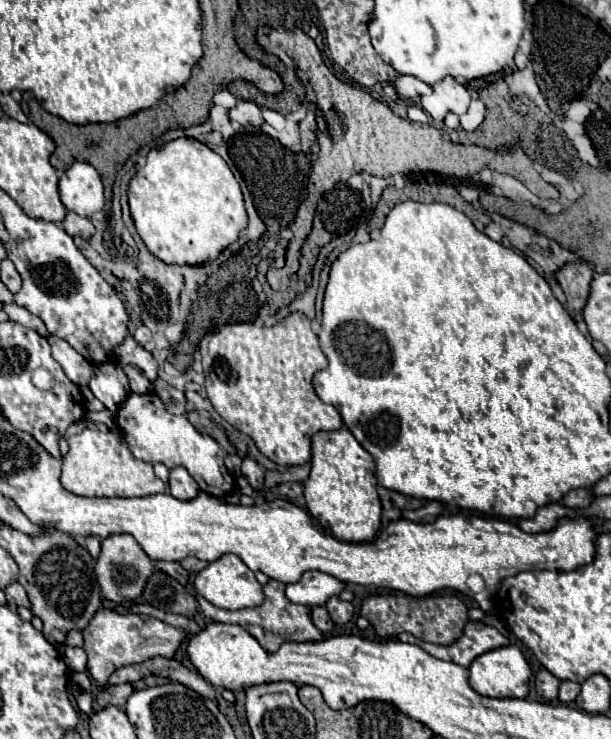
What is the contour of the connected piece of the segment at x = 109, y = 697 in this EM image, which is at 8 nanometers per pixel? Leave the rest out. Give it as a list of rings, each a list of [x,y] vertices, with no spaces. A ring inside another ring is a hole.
[[[137,681],[137,683],[123,683],[123,685],[111,685],[111,687],[105,687],[101,689],[101,693],[97,695],[97,703],[101,707],[107,707],[107,705],[115,705],[119,709],[125,709],[125,703],[127,703],[127,697],[133,693],[133,691],[139,691],[147,687],[145,681]]]

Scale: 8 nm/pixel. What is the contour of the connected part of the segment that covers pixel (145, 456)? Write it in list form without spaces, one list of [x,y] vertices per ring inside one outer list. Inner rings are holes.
[[[131,393],[125,405],[117,411],[117,425],[125,433],[125,441],[137,459],[147,463],[165,463],[169,469],[183,465],[189,475],[193,475],[199,489],[209,495],[223,497],[233,491],[235,479],[223,465],[225,451],[221,451],[219,443],[209,435],[201,435],[185,415],[169,413],[161,399],[153,405],[149,393]]]

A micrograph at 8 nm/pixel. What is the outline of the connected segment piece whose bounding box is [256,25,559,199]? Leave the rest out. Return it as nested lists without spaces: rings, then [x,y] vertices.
[[[269,25],[259,27],[256,33],[259,45],[275,55],[287,66],[296,66],[307,73],[309,83],[317,95],[317,111],[323,113],[333,111],[343,125],[343,135],[339,139],[331,139],[327,133],[319,133],[317,123],[317,141],[321,145],[319,157],[311,169],[311,181],[319,193],[327,189],[329,183],[347,181],[355,173],[367,173],[375,177],[391,177],[395,173],[417,173],[417,171],[435,171],[441,175],[455,175],[459,179],[477,175],[481,169],[489,167],[499,173],[513,175],[519,179],[529,191],[533,191],[541,199],[557,199],[559,191],[545,183],[535,169],[535,163],[525,155],[525,151],[515,143],[511,149],[491,151],[479,145],[461,145],[451,143],[437,127],[429,123],[415,123],[403,117],[397,117],[387,103],[373,99],[365,89],[357,89],[339,81],[323,63],[320,51],[313,39],[303,30],[295,28],[283,36],[282,31],[277,31]]]

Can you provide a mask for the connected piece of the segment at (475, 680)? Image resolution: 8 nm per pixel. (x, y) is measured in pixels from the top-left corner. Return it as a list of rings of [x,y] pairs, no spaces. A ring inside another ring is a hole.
[[[503,645],[479,655],[471,667],[469,683],[485,697],[519,697],[529,693],[530,666],[517,645]]]

